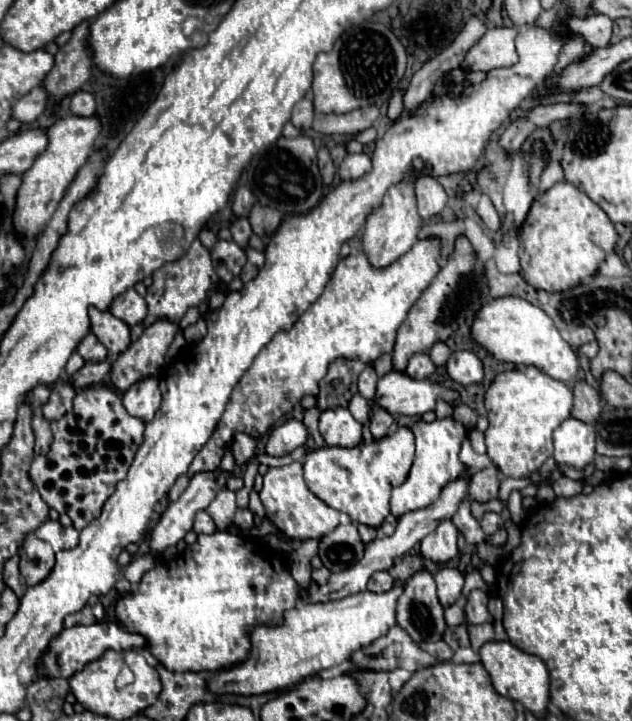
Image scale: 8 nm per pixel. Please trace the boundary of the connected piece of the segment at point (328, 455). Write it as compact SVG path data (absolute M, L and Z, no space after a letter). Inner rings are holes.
M397 428L393 434L375 440L371 446L355 448L317 448L305 458L305 482L309 490L327 506L349 514L355 522L379 528L389 516L391 490L401 486L413 464L415 442L409 428Z

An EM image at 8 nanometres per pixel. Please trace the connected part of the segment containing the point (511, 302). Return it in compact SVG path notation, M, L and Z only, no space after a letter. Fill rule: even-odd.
M505 296L505 298L489 300L477 312L471 332L473 332L473 338L485 350L489 350L497 360L503 360L509 364L537 366L551 378L563 380L563 382L577 378L577 372L579 372L577 352L561 338L553 320L539 306L523 298Z

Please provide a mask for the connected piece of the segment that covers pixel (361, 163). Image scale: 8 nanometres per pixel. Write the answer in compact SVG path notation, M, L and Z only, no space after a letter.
M347 154L339 166L339 176L343 180L357 180L371 170L371 158L367 154Z

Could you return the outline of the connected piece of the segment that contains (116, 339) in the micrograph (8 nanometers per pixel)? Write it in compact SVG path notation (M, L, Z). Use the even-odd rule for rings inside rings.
M95 306L89 308L89 318L91 318L91 332L109 350L109 354L117 356L127 350L131 340L129 340L129 326L123 320L115 318L109 310L101 312Z

